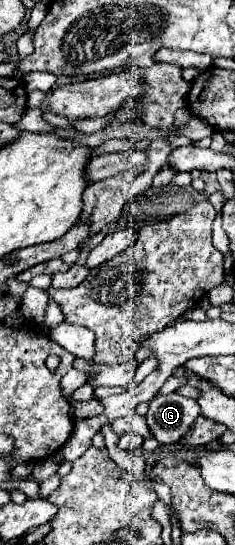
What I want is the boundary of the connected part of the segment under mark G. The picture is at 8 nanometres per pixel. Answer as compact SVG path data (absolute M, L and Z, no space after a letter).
M179 393L155 395L149 401L149 411L145 421L151 429L151 435L161 443L177 443L191 427L195 417L201 413L195 399L183 397Z

